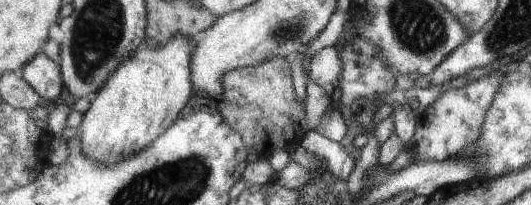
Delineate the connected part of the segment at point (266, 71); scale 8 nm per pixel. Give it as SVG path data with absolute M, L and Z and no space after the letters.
M278 57L262 62L250 69L235 68L222 76L223 93L220 96L220 114L230 128L242 134L251 161L267 159L268 156L284 150L292 152L301 146L307 132L310 132L308 110L294 92L291 62Z

